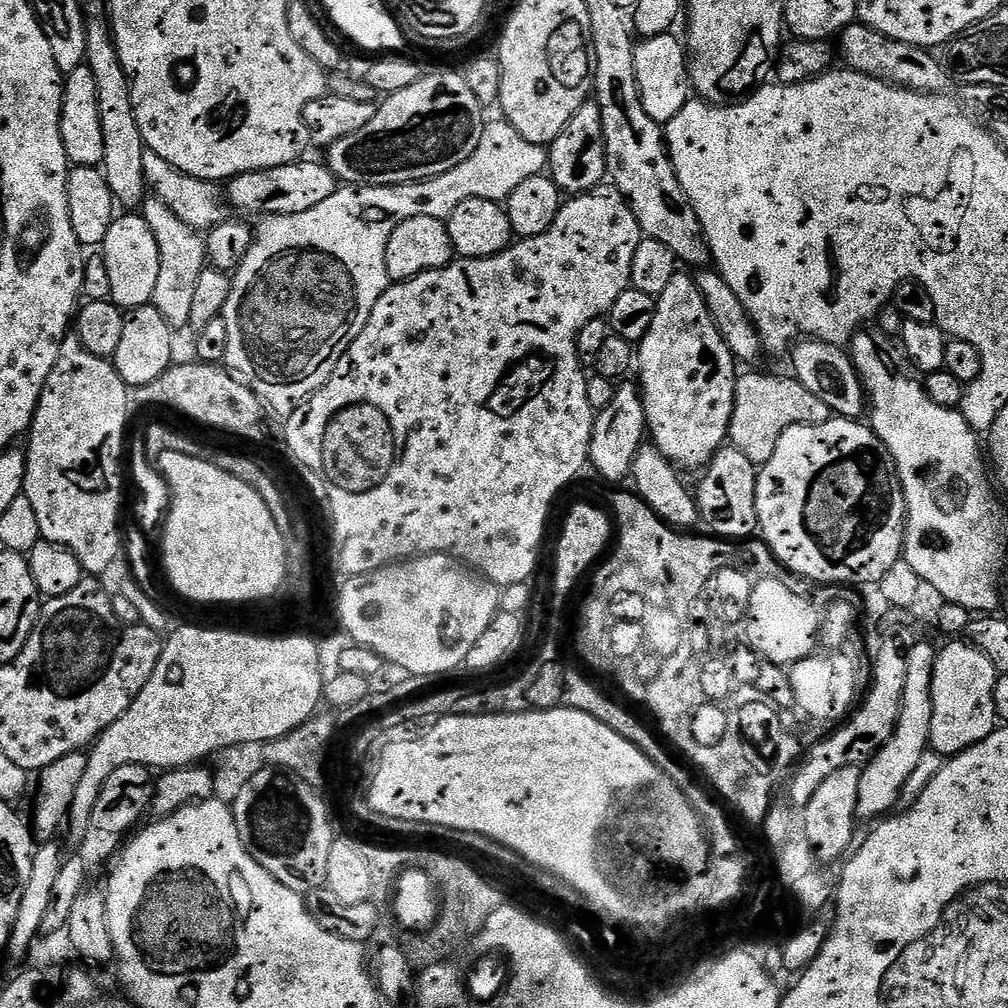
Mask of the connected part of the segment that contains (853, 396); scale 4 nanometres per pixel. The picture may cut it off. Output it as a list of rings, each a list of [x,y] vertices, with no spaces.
[[[804,338],[791,349],[791,375],[810,394],[822,398],[826,406],[840,418],[860,418],[866,412],[866,393],[864,383],[860,380],[858,370],[854,366],[851,355],[839,344],[827,344],[821,340]]]

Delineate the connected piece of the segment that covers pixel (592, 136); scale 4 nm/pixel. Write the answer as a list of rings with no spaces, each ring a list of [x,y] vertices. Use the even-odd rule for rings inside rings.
[[[585,102],[578,106],[578,114],[566,122],[566,130],[554,138],[547,149],[547,175],[552,177],[565,197],[580,196],[605,183],[608,176],[608,159],[606,158],[606,138],[602,130],[602,110],[595,102]]]

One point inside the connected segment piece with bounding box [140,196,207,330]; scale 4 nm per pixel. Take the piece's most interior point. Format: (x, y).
(182, 249)

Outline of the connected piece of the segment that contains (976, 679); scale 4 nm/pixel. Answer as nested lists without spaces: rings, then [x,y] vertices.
[[[956,638],[945,644],[948,645],[937,651],[934,662],[934,719],[930,721],[930,748],[933,753],[944,756],[940,758],[951,758],[973,748],[996,731],[998,721],[994,710],[994,682],[998,673],[994,662],[990,662],[990,658],[986,658],[986,654],[982,654],[982,650],[978,650],[970,642]]]

